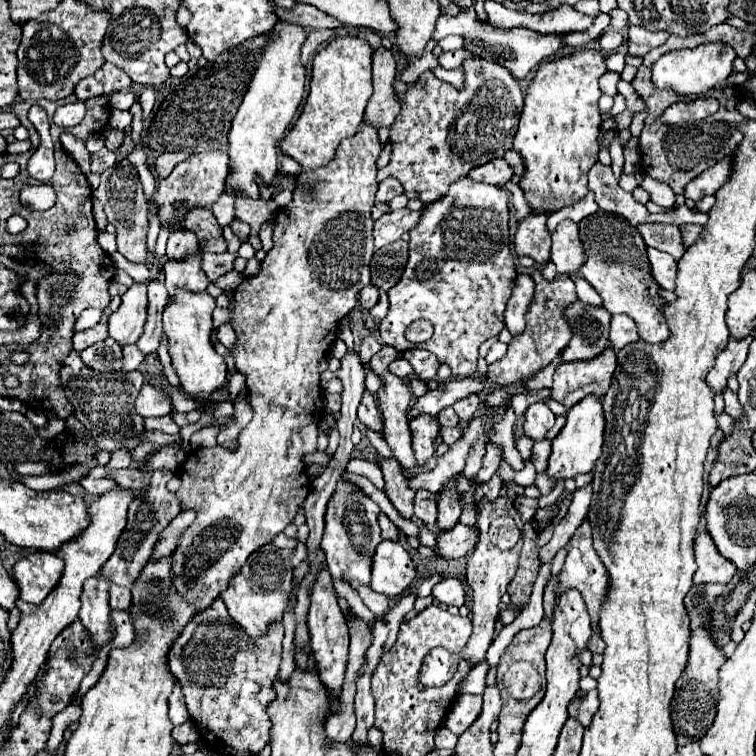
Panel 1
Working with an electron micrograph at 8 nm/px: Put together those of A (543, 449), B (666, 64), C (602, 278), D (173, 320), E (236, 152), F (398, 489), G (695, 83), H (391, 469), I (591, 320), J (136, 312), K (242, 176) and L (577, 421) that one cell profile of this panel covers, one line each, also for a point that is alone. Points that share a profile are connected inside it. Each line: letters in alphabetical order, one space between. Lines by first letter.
A
B G
C
D
E K
F H
I
J
L

